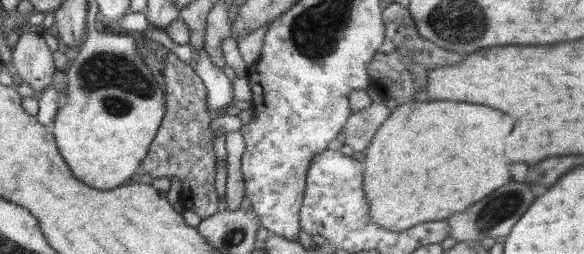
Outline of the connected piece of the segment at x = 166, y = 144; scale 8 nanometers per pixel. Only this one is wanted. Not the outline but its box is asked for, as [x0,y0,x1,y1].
[141,50,218,218]

